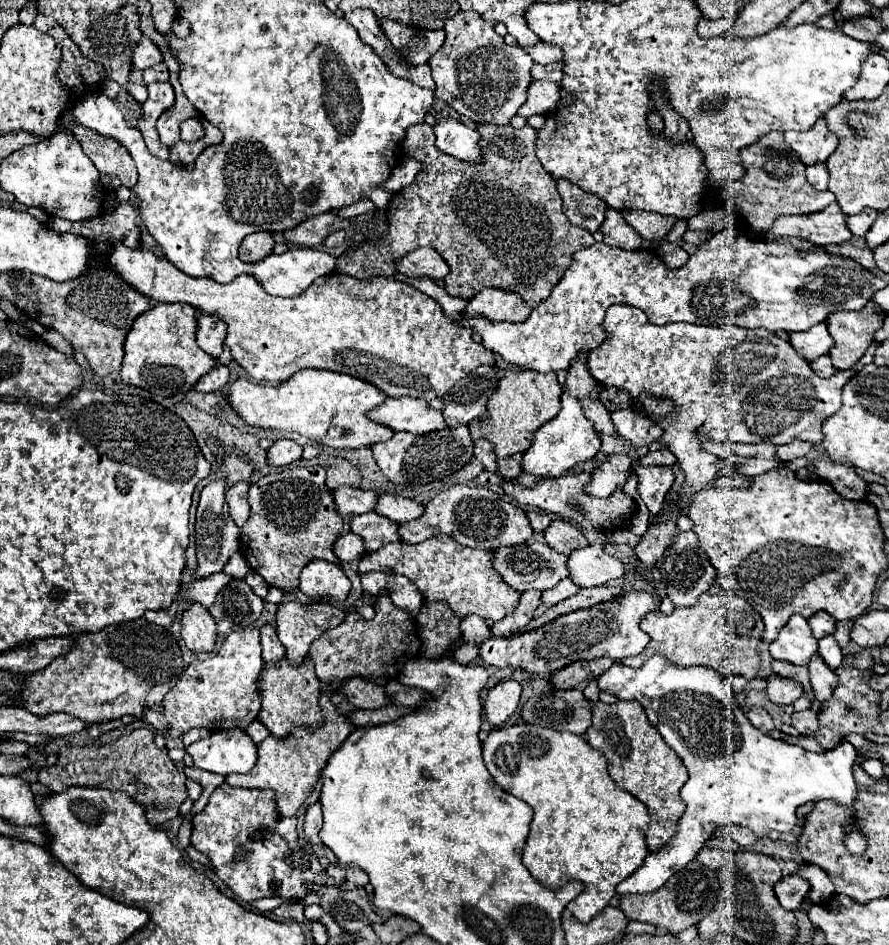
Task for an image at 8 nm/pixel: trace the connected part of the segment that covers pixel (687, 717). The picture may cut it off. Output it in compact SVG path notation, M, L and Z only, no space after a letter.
M653 655L643 667L635 669L623 663L613 663L601 677L599 689L609 691L617 699L635 699L643 705L649 721L657 727L665 743L679 755L689 771L689 779L681 789L681 797L687 803L683 817L679 819L677 833L669 845L661 847L659 853L649 853L643 865L617 885L617 893L651 893L659 889L671 875L683 869L695 859L697 851L711 837L715 827L741 825L751 829L757 837L767 837L769 833L791 833L797 825L797 809L809 801L831 799L841 807L853 805L857 799L857 787L853 777L853 763L857 759L857 749L843 741L833 751L811 753L799 745L789 745L783 739L773 739L761 733L749 723L741 707L735 703L727 681L709 667L677 667L663 655Z

